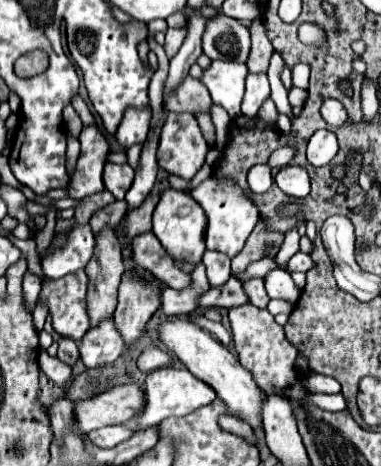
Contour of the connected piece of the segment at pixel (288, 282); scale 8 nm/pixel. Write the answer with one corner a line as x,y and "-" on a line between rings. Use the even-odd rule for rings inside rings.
278,267
266,273
264,285
266,285
266,293
270,299
284,299
294,305
300,297
300,289
292,281
290,273
284,269
278,269

